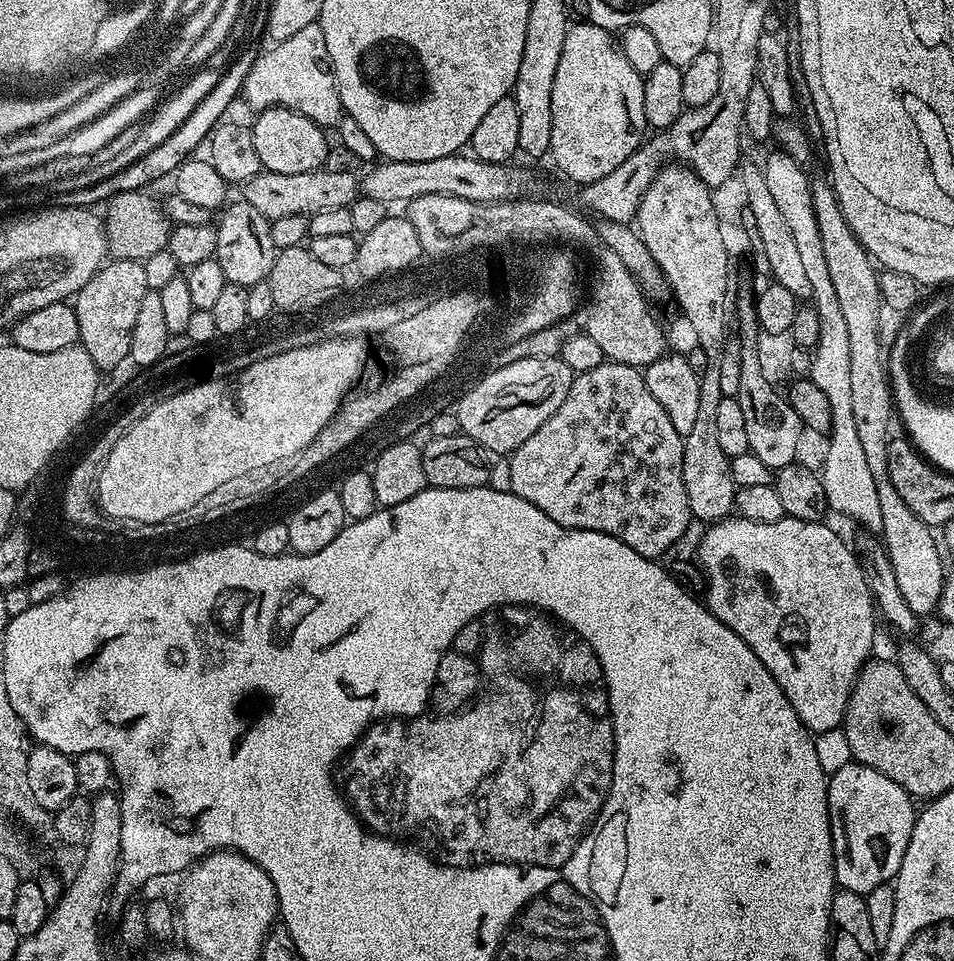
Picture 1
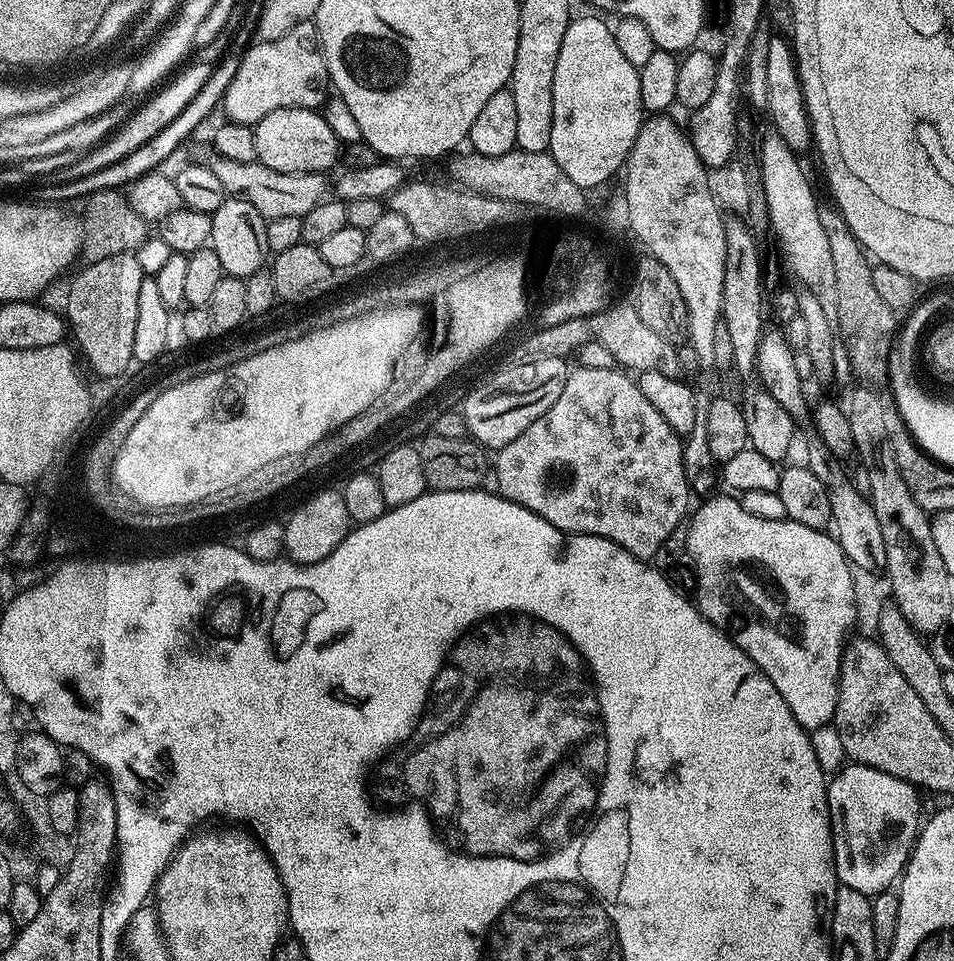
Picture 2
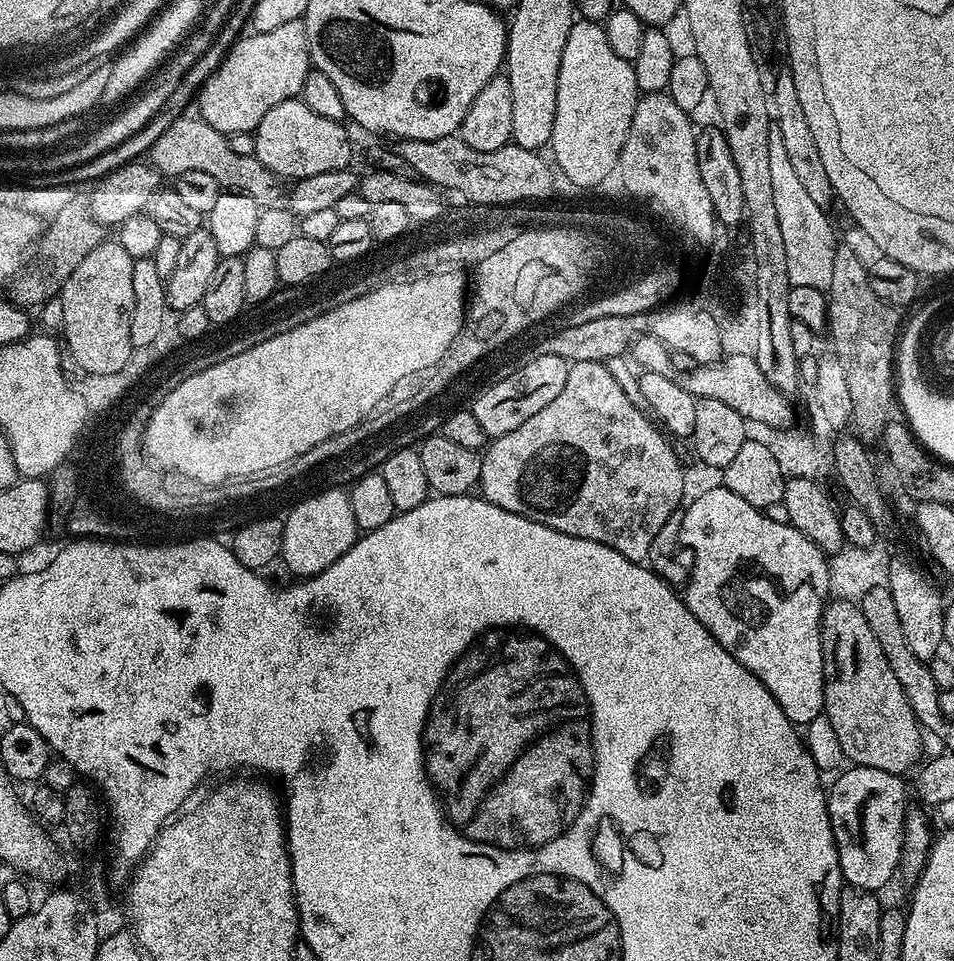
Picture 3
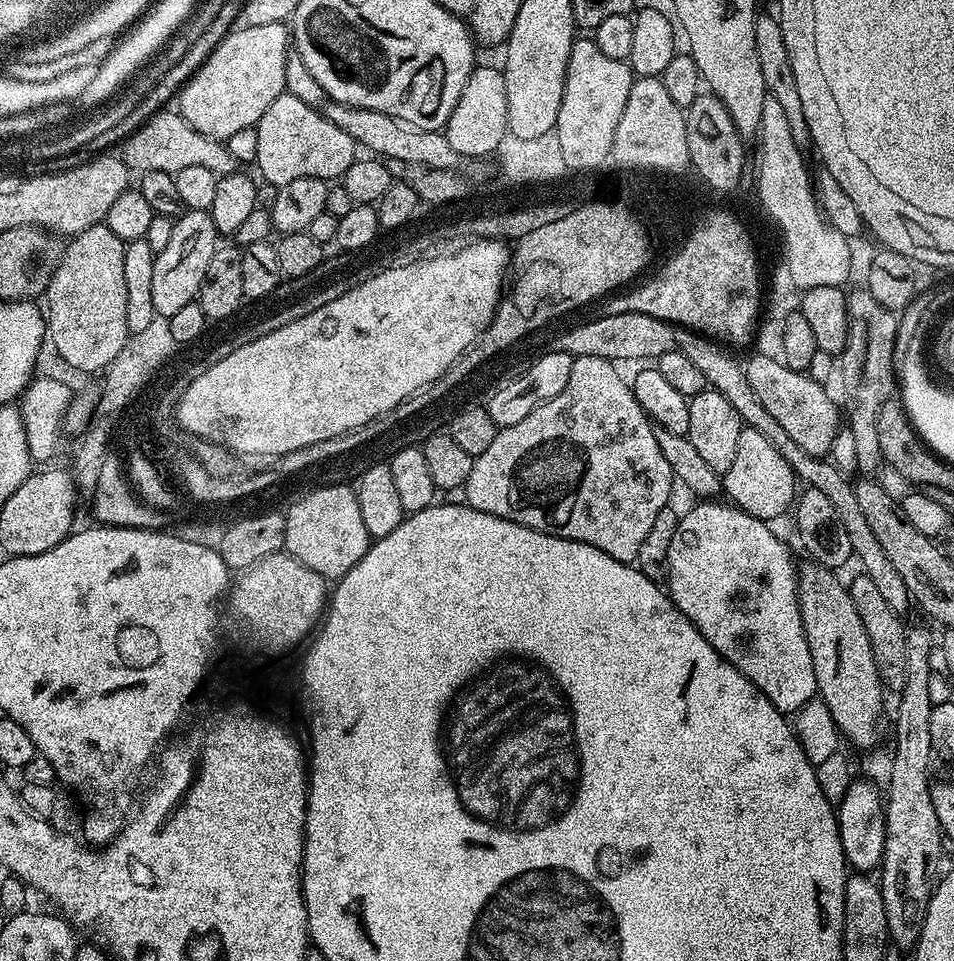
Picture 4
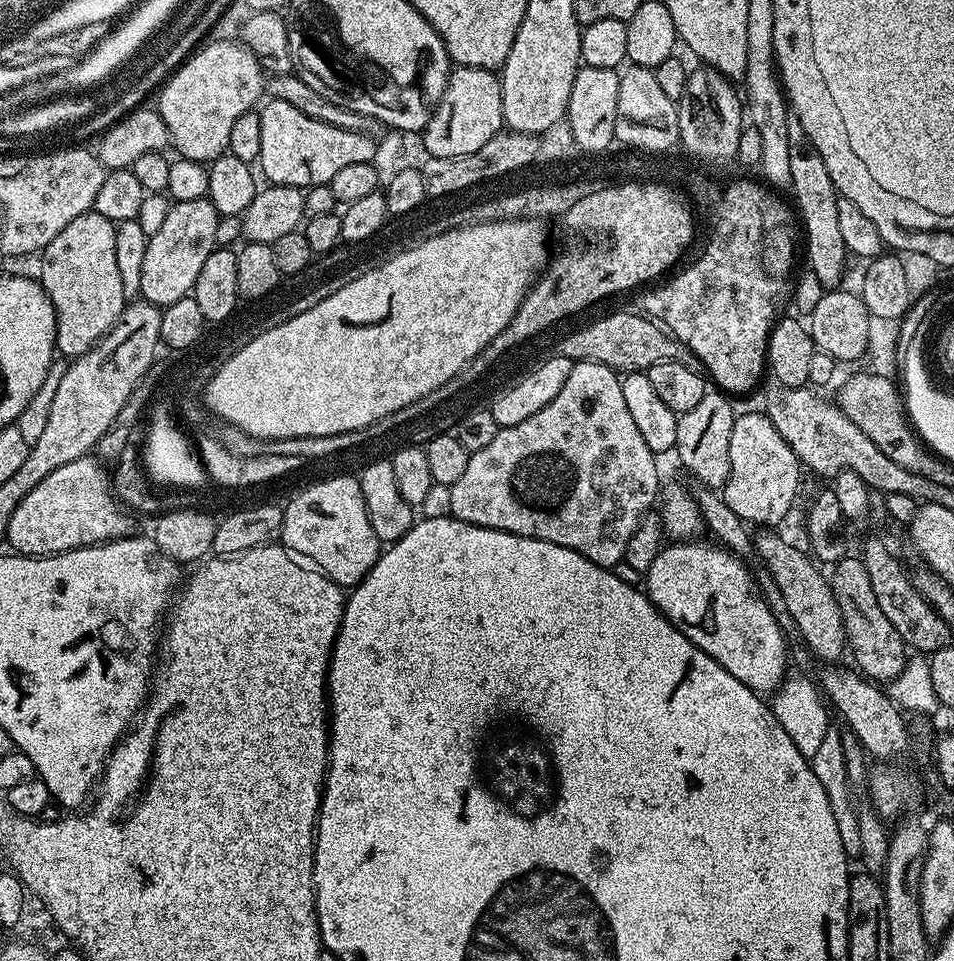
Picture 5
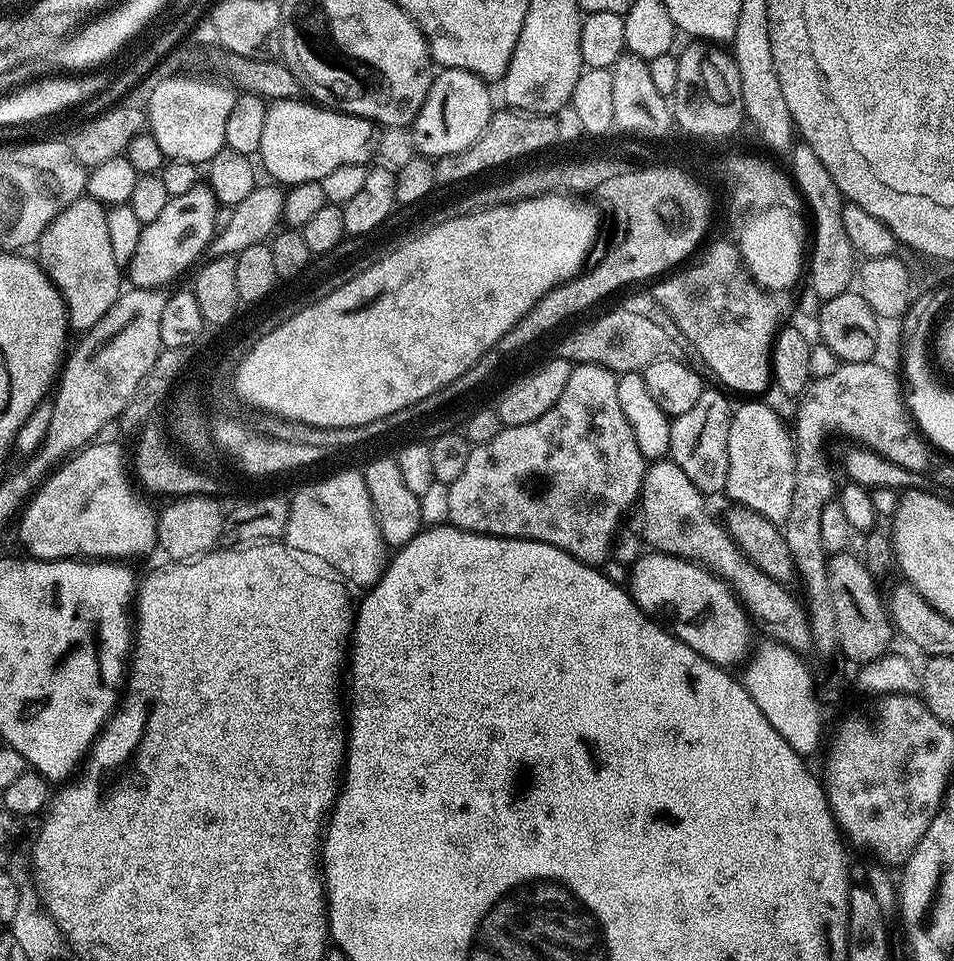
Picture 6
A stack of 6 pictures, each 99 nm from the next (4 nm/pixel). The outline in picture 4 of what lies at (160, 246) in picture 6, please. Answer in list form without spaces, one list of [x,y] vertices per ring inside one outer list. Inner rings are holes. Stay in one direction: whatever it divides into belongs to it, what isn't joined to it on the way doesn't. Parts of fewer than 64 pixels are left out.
[[[188,210],[175,217],[170,242],[156,253],[154,262],[154,310],[157,316],[173,316],[182,310],[182,306],[194,303],[199,297],[202,278],[206,278],[206,266],[210,266],[216,247],[218,233],[208,212]]]

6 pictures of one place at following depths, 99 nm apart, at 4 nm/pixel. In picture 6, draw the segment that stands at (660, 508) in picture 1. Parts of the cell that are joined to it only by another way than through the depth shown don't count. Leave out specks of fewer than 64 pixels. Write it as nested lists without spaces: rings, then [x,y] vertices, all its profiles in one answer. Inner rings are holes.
[[[577,364],[572,369],[570,378],[566,381],[566,386],[562,390],[561,396],[558,398],[558,402],[554,402],[554,406],[550,406],[550,410],[546,410],[546,414],[542,414],[542,418],[538,418],[534,422],[526,422],[522,426],[504,426],[501,427],[498,434],[494,434],[494,438],[490,438],[490,442],[485,444],[475,445],[470,454],[470,458],[466,461],[466,466],[462,469],[462,475],[458,478],[454,478],[454,482],[447,485],[446,492],[448,492],[448,520],[447,523],[454,528],[461,528],[467,532],[476,532],[479,536],[505,536],[511,540],[537,540],[538,542],[546,542],[550,546],[554,546],[558,550],[562,550],[566,554],[570,554],[578,562],[583,564],[591,564],[593,566],[603,565],[603,560],[606,561],[610,556],[610,549],[612,546],[612,541],[618,531],[618,525],[620,519],[624,516],[624,511],[628,507],[635,505],[637,503],[638,497],[640,495],[640,487],[644,481],[644,473],[646,471],[646,461],[642,453],[638,450],[638,442],[634,442],[634,434],[630,430],[630,422],[626,422],[626,414],[622,414],[622,406],[618,402],[618,376],[617,373],[611,372],[609,368],[603,368],[597,364]]]

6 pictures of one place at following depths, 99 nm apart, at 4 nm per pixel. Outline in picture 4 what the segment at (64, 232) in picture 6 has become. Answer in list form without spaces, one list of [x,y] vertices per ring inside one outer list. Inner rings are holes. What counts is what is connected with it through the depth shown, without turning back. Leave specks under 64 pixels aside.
[[[101,222],[82,230],[67,241],[60,264],[54,270],[46,293],[46,331],[54,338],[58,354],[87,374],[103,373],[129,344],[130,333],[126,326],[126,278],[122,275],[122,258],[125,241],[120,240]]]

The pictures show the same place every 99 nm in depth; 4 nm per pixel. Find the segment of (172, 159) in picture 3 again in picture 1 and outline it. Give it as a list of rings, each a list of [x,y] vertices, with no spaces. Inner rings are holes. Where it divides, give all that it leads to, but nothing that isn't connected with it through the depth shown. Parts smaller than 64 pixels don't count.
[[[261,170],[254,178],[250,178],[242,188],[243,199],[258,210],[269,222],[278,218],[286,218],[286,214],[298,214],[299,216],[310,217],[322,210],[338,210],[347,208],[349,204],[356,201],[358,195],[358,176],[355,172],[330,174],[325,170],[318,172],[307,172],[306,174],[274,174]]]

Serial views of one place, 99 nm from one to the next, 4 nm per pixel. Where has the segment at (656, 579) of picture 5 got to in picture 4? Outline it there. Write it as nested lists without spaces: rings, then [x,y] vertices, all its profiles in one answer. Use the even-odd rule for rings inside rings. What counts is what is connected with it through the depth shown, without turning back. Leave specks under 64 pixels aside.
[[[696,502],[688,513],[680,516],[678,526],[674,530],[674,539],[670,542],[666,591],[678,606],[678,610],[682,610],[682,614],[686,614],[686,618],[690,618],[690,622],[694,622],[694,626],[702,634],[702,638],[706,638],[706,642],[710,642],[710,646],[714,650],[718,650],[722,659],[733,664],[756,687],[758,692],[766,694],[766,698],[770,698],[770,702],[779,712],[795,714],[806,707],[817,695],[814,662],[810,658],[810,646],[806,642],[806,630],[802,626],[802,614],[800,613],[797,561],[792,561],[791,550],[768,529],[771,527],[765,521],[746,514],[731,503],[718,503],[720,502]]]

